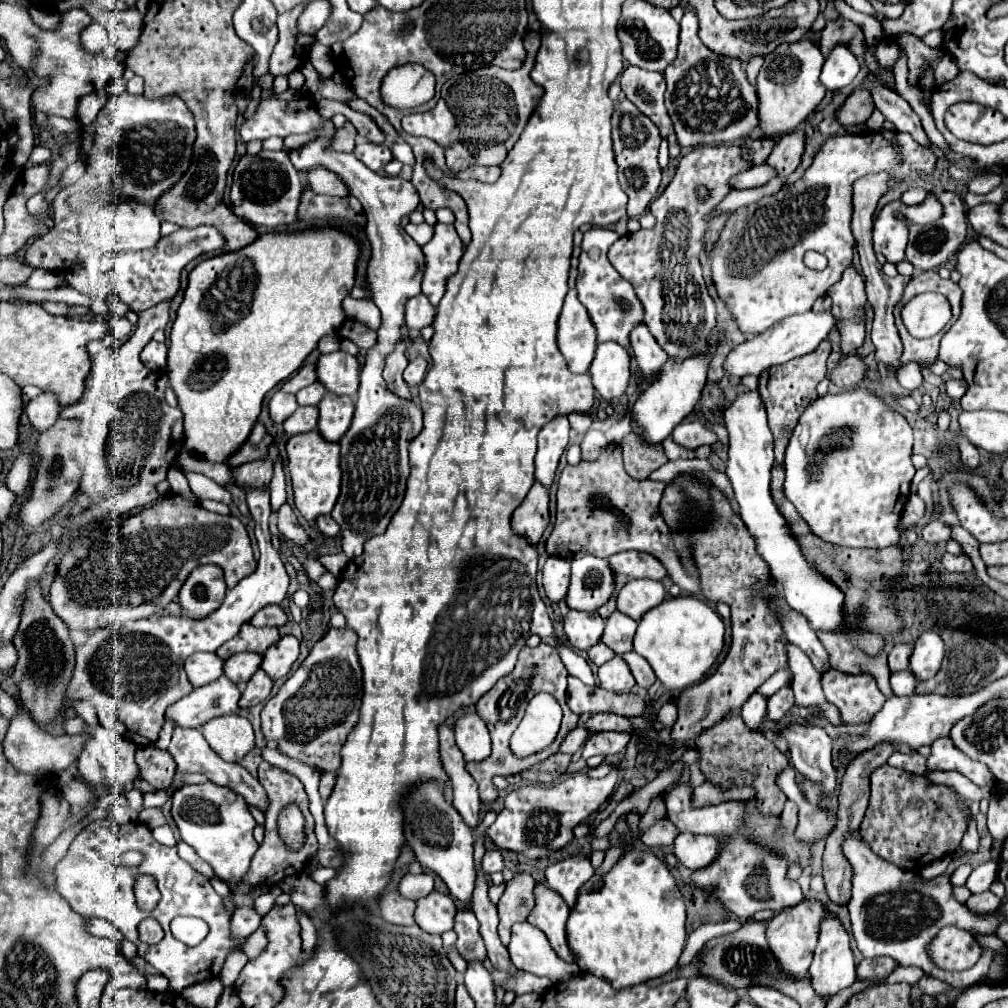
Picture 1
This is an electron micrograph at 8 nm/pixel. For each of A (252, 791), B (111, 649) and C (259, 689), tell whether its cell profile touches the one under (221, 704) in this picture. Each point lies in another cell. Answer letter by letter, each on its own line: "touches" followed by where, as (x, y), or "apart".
A: touches (180, 727)
B: touches (165, 711)
C: touches (239, 699)

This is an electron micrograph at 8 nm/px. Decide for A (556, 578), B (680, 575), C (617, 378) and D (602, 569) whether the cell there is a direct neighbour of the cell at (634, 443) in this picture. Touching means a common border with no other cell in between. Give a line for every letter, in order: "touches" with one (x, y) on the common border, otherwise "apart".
A: apart
B: touches (626, 470)
C: apart
D: apart

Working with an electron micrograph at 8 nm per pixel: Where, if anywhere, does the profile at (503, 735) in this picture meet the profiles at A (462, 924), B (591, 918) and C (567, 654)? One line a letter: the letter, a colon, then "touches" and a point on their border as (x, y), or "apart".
A: apart
B: apart
C: touches (563, 661)

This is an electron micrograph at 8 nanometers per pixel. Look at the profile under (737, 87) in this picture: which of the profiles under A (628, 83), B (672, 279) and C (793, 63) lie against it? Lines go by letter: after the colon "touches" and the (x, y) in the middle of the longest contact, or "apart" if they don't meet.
A: touches (663, 100)
B: touches (716, 144)
C: touches (758, 105)

